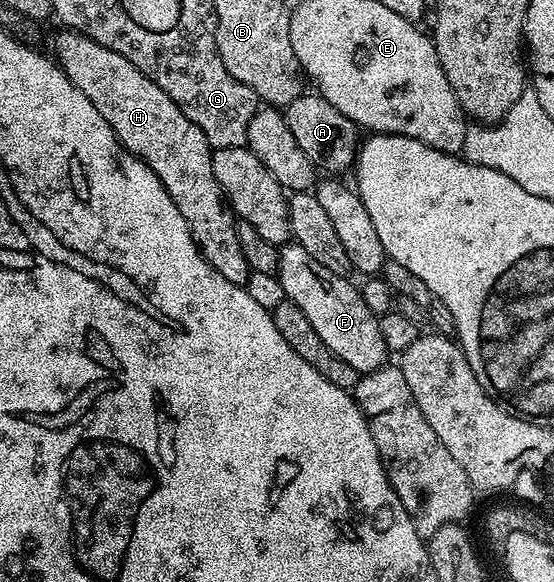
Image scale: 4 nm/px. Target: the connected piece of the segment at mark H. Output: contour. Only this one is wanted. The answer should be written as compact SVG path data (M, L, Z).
M60 29L53 41L55 62L90 97L94 109L106 117L114 129L121 147L136 155L162 181L166 193L178 205L178 213L186 217L186 225L198 245L204 260L226 281L245 286L249 277L248 262L238 245L238 222L228 205L224 190L218 185L212 168L213 147L208 138L182 113L182 109L150 77L146 77L122 53L114 53L98 41L81 35L79 31Z

